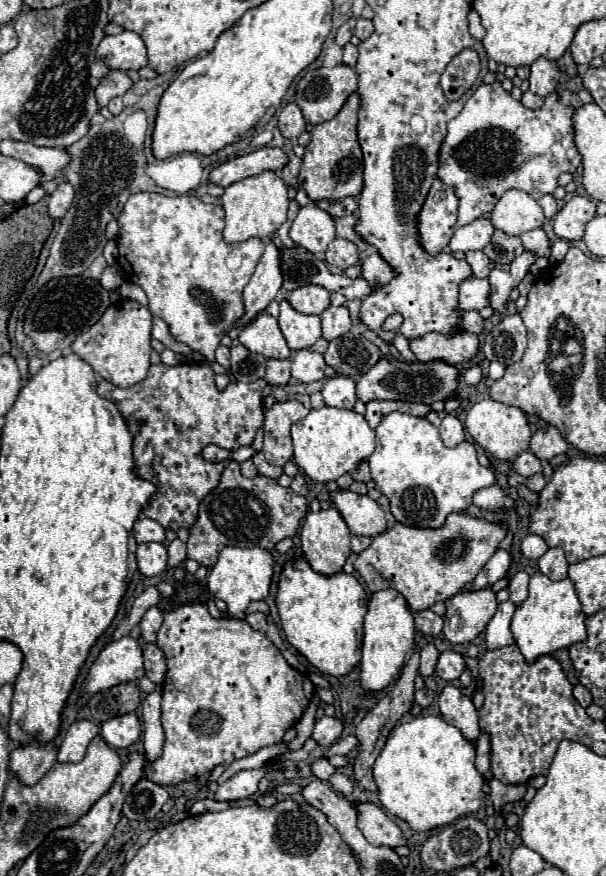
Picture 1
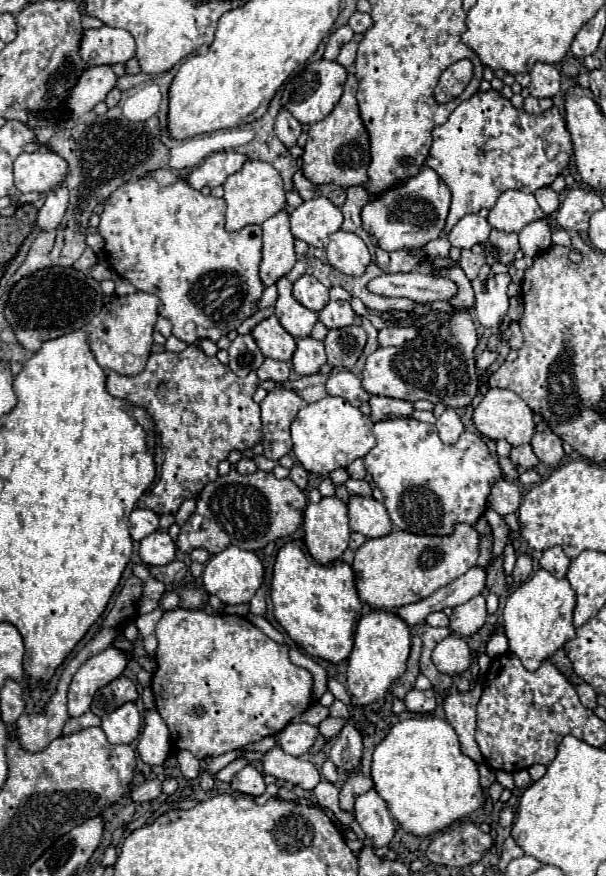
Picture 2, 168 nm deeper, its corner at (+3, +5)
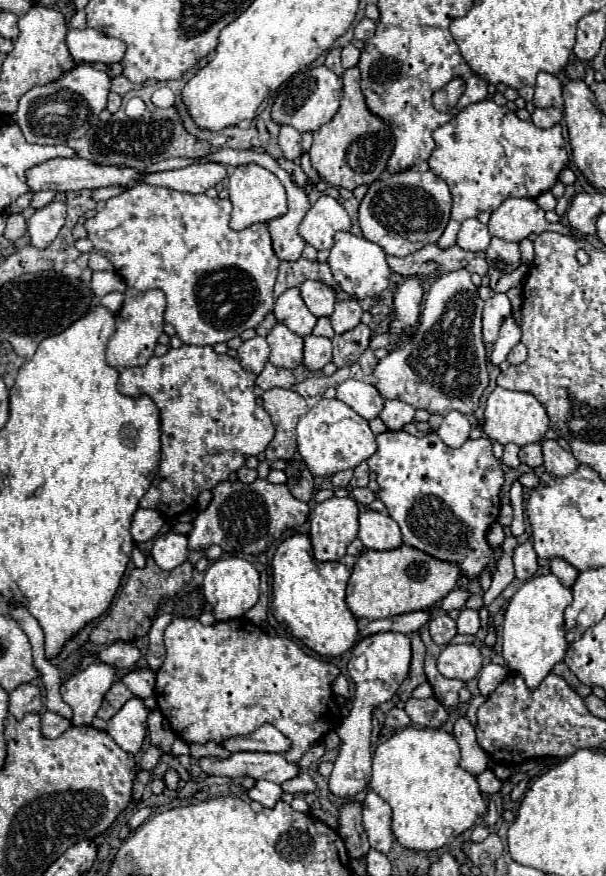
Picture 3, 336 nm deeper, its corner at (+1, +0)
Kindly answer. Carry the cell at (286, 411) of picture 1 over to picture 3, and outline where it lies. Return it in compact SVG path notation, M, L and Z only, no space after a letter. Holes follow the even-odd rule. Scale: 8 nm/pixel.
M269 389L263 393L263 407L275 425L275 437L265 449L267 461L291 459L297 451L295 425L309 411L305 399L291 389Z

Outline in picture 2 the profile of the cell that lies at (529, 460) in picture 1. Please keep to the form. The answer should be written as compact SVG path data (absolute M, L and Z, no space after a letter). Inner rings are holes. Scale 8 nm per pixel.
M521 444L521 446L515 446L513 450L511 450L511 462L515 464L515 466L519 466L521 470L527 470L527 468L535 468L537 464L539 464L539 458L535 456L535 452L533 452L533 448L531 448L531 444Z

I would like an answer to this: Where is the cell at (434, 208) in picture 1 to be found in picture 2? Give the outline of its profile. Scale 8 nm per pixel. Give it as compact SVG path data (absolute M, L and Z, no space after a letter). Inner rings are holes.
M423 166L417 176L411 176L397 186L373 196L361 210L363 228L377 238L377 246L383 250L409 250L421 248L429 240L441 236L445 218L451 204L451 192L447 184L437 178L437 172Z

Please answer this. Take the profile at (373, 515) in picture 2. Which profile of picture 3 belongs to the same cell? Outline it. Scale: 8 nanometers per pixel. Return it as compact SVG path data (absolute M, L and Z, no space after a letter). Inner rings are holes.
M371 509L359 515L357 537L363 541L367 549L377 549L377 551L389 551L401 545L399 525L387 513L383 515Z

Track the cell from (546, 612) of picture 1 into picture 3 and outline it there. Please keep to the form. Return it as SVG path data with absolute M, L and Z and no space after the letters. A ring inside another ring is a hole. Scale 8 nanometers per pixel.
M551 573L537 575L537 577L531 577L529 581L525 581L509 601L505 621L503 621L503 659L507 661L507 665L513 673L517 673L525 679L529 689L535 689L545 679L545 675L553 669L553 665L563 661L563 657L565 657L569 643L565 639L565 615L563 613L571 601L573 601L571 589L561 585L559 579Z

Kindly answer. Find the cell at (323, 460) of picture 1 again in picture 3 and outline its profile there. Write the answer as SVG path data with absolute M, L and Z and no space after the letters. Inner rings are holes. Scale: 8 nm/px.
M321 399L297 423L297 449L311 473L323 477L357 467L377 451L377 443L367 419L339 399Z

